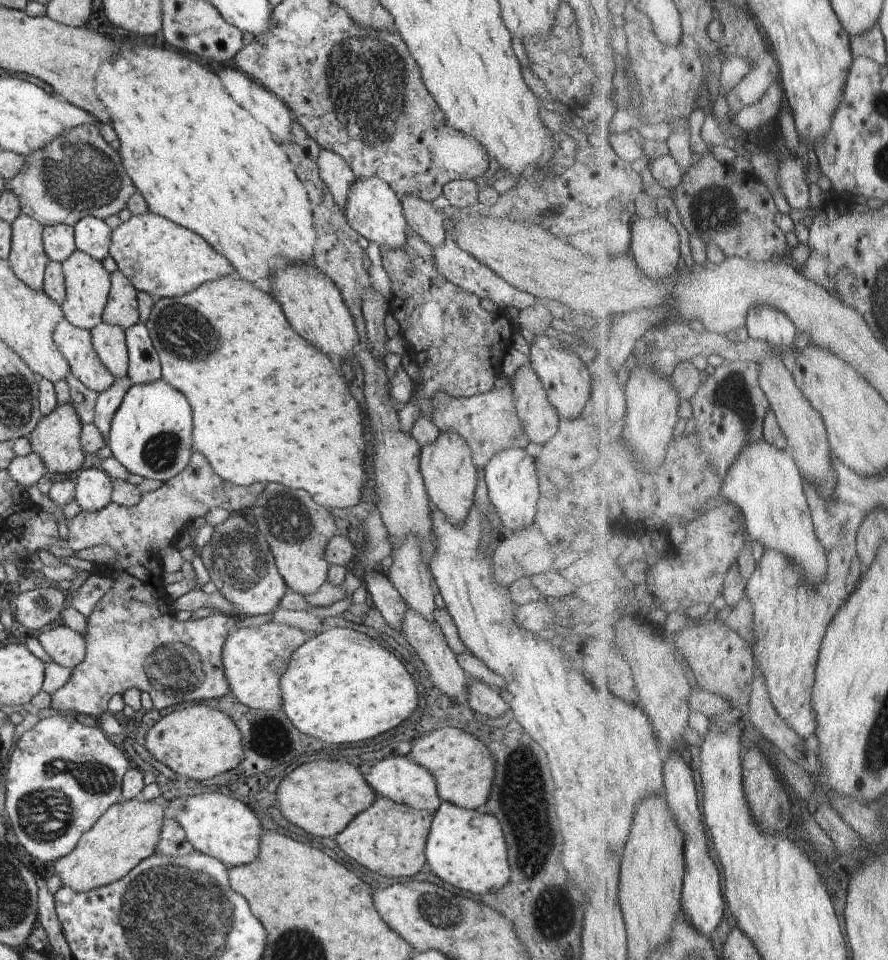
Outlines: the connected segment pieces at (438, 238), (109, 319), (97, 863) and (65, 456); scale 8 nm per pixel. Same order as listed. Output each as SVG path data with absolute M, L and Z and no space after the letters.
M402 194L399 199L407 226L420 234L432 248L442 246L446 228L442 212L432 206L431 201L412 196L412 194Z
M120 269L115 270L110 275L111 287L104 312L102 313L102 321L120 326L125 330L139 322L138 290L120 272Z
M140 797L114 803L82 835L70 854L55 860L54 874L62 880L64 887L76 892L88 892L120 880L141 860L156 853L166 804L162 798L145 801Z
M72 402L68 404L57 405L48 416L40 419L36 424L36 428L29 435L32 452L36 452L49 472L54 474L72 474L76 470L81 470L84 464L84 451L82 448L80 433L82 432L82 424Z

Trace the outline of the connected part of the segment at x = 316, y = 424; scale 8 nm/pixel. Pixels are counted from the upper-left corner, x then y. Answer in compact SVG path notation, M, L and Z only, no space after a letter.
M220 278L214 282L205 282L184 294L181 297L162 297L155 301L148 322L145 322L154 348L158 351L162 379L166 380L170 386L180 390L186 400L190 402L193 412L193 448L200 452L212 466L212 470L224 481L233 483L236 486L250 486L256 483L272 482L283 484L292 490L306 490L314 499L316 504L320 504L327 509L345 509L356 506L362 500L364 484L366 484L367 472L364 468L366 457L371 452L371 443L365 439L364 428L362 428L362 414L360 404L348 392L346 380L342 378L342 373L336 374L330 356L324 356L320 350L312 348L304 338L300 338L288 320L284 318L284 312L280 304L248 280L238 280L232 278Z

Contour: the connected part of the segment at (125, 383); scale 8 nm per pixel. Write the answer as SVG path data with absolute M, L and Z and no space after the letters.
M128 376L116 378L110 388L106 388L97 396L93 423L102 432L104 442L109 440L112 419L118 408L120 408L122 399L130 386L132 386L132 382L130 382Z

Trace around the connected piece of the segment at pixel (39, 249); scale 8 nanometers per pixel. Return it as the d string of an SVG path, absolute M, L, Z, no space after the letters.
M22 213L11 222L9 263L14 274L36 292L43 292L45 270L49 261L42 242L44 227L32 216Z

